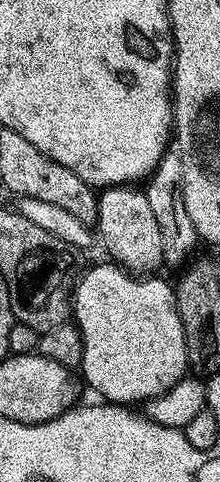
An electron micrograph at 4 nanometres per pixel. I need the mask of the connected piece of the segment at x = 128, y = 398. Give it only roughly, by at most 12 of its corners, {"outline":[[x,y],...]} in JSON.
{"outline":[[114,264],[73,294],[81,374],[146,403],[188,372],[172,282]]}

